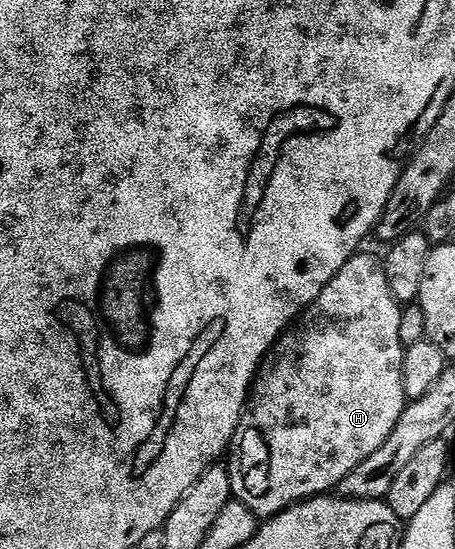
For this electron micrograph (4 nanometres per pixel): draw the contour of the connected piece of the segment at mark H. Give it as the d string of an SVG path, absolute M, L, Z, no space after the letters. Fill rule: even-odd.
M358 251L351 259L347 259L347 263L343 263L339 275L335 275L335 279L331 279L331 283L323 287L319 299L315 299L315 303L308 305L304 313L277 338L272 349L265 354L265 360L261 362L261 368L257 371L251 396L239 426L235 450L237 449L238 455L241 456L241 477L245 480L246 493L244 496L253 510L257 512L258 518L268 519L283 512L284 509L290 509L292 505L309 500L310 497L332 494L340 486L341 481L347 479L347 475L351 475L351 471L355 471L359 463L363 463L363 459L375 455L375 451L379 451L379 447L387 443L387 435L395 431L399 423L399 415L403 415L407 404L405 395L405 350L407 347L400 338L403 305L391 289L384 260L373 253L365 252Z

